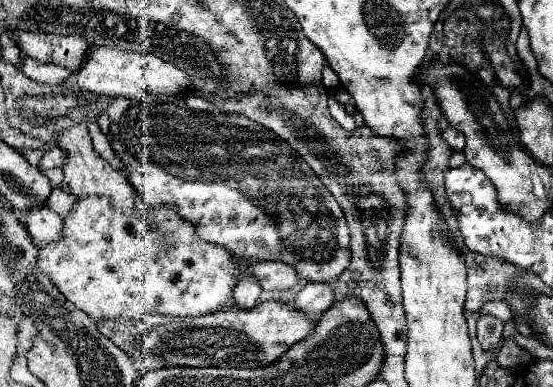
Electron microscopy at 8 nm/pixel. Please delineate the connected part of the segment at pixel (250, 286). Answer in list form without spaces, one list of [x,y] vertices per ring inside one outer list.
[[[244,276],[238,282],[238,286],[234,288],[236,306],[240,306],[240,308],[252,308],[258,302],[260,292],[262,292],[262,288],[260,288],[258,280],[254,276]]]

